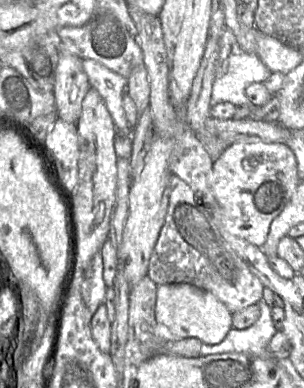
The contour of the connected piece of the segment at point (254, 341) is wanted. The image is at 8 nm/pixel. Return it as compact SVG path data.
M261 299L257 305L260 308L260 317L256 323L244 330L232 327L219 344L203 344L199 357L223 353L244 353L260 358L273 358L268 346L278 331L273 324L270 307L264 299Z

